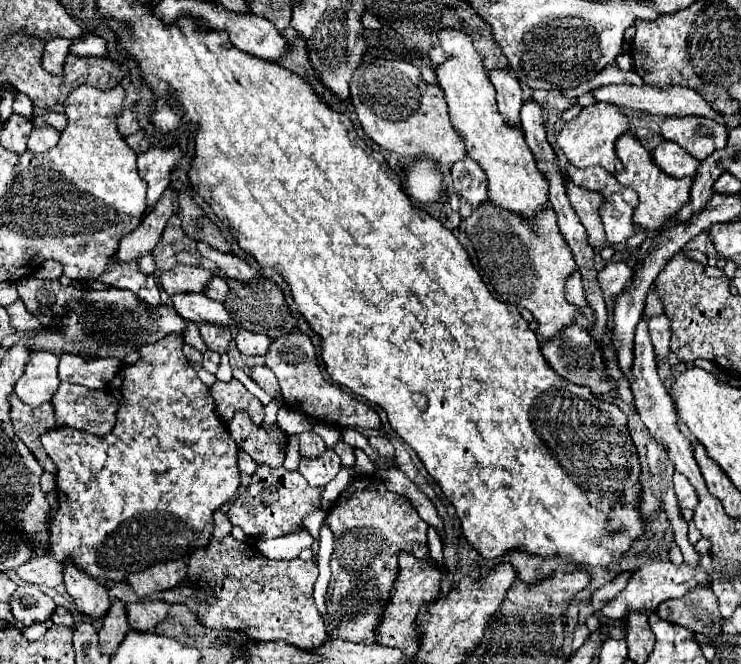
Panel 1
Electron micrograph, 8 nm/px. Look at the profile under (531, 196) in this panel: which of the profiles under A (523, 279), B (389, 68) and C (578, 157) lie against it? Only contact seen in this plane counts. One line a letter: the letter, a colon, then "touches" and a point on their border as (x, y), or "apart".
A: touches (518, 216)
B: touches (450, 120)
C: apart

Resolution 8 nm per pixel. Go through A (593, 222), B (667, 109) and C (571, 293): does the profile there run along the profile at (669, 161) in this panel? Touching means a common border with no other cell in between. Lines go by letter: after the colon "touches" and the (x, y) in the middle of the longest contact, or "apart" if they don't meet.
A: apart
B: apart
C: apart

